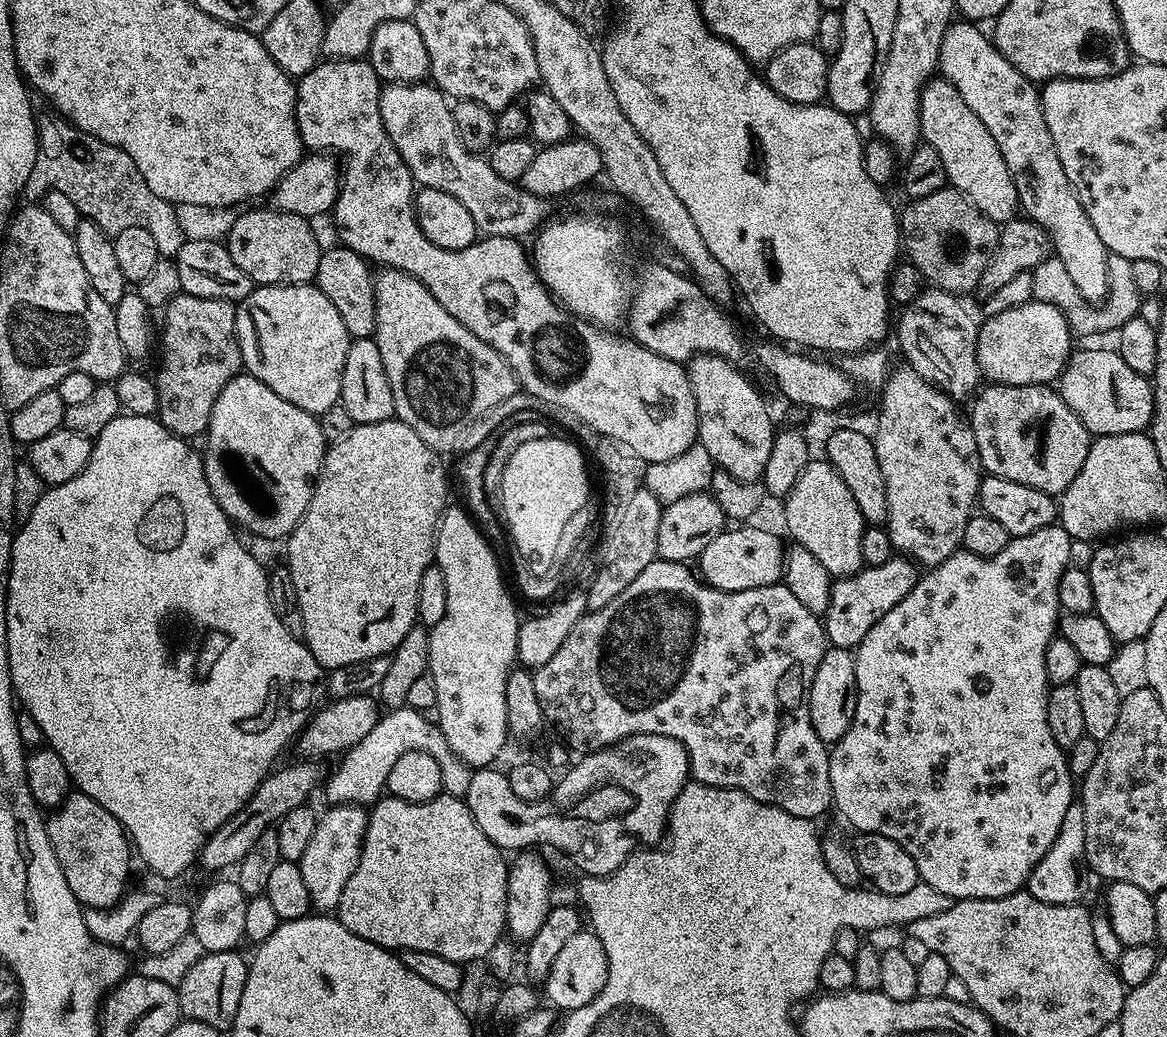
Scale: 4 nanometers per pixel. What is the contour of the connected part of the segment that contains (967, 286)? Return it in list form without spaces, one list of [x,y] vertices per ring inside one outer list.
[[[951,186],[907,203],[899,213],[900,239],[907,259],[929,285],[953,294],[971,293],[996,245],[998,225]]]

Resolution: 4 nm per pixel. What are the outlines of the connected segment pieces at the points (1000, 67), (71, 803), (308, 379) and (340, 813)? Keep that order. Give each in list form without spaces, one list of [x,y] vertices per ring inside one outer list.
[[[963,18],[953,19],[942,38],[939,75],[955,86],[958,94],[966,98],[966,106],[970,106],[970,110],[978,114],[982,126],[986,126],[986,130],[994,134],[994,142],[998,142],[998,150],[1002,150],[1002,158],[1006,158],[1006,170],[1010,170],[1010,178],[1014,178],[1023,215],[1034,221],[1048,236],[1051,251],[1065,266],[1082,298],[1090,304],[1098,305],[1107,299],[1110,286],[1108,248],[1102,238],[1098,238],[1098,230],[1094,230],[1086,210],[1082,210],[1082,202],[1078,202],[1078,194],[1074,194],[1074,186],[1070,186],[1070,178],[1066,178],[1062,162],[1058,162],[1058,150],[1054,150],[1054,138],[1050,138],[1050,126],[1046,126],[1046,118],[1042,114],[1037,85],[1027,80],[997,50],[989,33],[987,36],[980,28],[983,27],[979,23]]]
[[[73,790],[47,817],[46,827],[58,866],[66,874],[66,886],[70,886],[79,904],[85,909],[112,908],[126,895],[130,841],[106,806],[98,806],[94,798]]]
[[[315,283],[261,284],[253,287],[250,295],[236,304],[236,333],[244,363],[243,371],[270,386],[278,398],[294,402],[294,406],[311,412],[317,418],[330,410],[330,406],[340,403],[342,370],[346,366],[350,337],[346,322],[342,322],[330,298],[326,298],[326,294],[322,294]]]
[[[337,804],[335,806],[329,807],[327,809],[329,812],[319,817],[316,822],[316,829],[314,830],[314,838],[310,838],[309,845],[306,846],[306,854],[302,854],[302,858],[299,860],[300,873],[302,874],[302,882],[306,885],[306,892],[310,894],[310,902],[312,903],[312,908],[315,909],[317,913],[320,914],[332,914],[339,909],[340,899],[342,898],[342,890],[346,890],[346,882],[350,882],[350,874],[356,872],[356,867],[360,861],[360,848],[364,845],[364,835],[368,829],[368,812],[365,811],[361,805],[358,804]]]

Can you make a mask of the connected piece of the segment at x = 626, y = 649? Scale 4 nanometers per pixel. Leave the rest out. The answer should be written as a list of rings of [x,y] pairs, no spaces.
[[[657,558],[650,566],[646,566],[646,570],[642,570],[642,574],[638,574],[638,578],[634,578],[634,582],[630,582],[630,586],[626,586],[626,590],[622,590],[622,594],[618,594],[618,598],[614,598],[614,602],[599,610],[589,611],[578,621],[574,630],[566,634],[566,642],[558,646],[554,658],[550,658],[550,662],[534,672],[534,690],[538,693],[538,702],[542,702],[545,721],[551,727],[553,724],[564,735],[563,743],[569,749],[577,748],[577,753],[580,754],[607,750],[621,740],[638,734],[658,734],[674,738],[688,752],[690,776],[695,783],[719,788],[740,788],[758,802],[773,804],[790,814],[798,814],[798,818],[815,821],[816,816],[833,807],[829,749],[818,738],[818,734],[814,734],[808,705],[810,682],[814,682],[814,670],[818,670],[818,662],[822,662],[826,647],[821,617],[806,610],[806,606],[802,606],[802,602],[798,602],[798,598],[794,598],[794,594],[790,594],[790,590],[782,582],[750,590],[723,592],[705,584],[693,569],[691,572],[688,568],[691,567],[679,560]]]

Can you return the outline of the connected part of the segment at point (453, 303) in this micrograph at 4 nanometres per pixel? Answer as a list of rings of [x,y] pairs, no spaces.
[[[364,58],[325,59],[316,64],[310,74],[299,77],[296,84],[296,125],[305,149],[331,150],[342,157],[342,183],[334,217],[344,239],[341,240],[343,247],[354,250],[373,265],[409,272],[421,280],[426,290],[430,290],[430,294],[446,306],[446,314],[454,314],[454,318],[458,318],[470,334],[478,334],[482,342],[494,346],[494,350],[506,358],[519,387],[541,405],[561,408],[577,416],[582,423],[589,424],[596,434],[626,442],[638,458],[649,464],[666,462],[666,458],[678,458],[678,454],[697,443],[700,423],[696,417],[694,390],[690,390],[683,363],[662,358],[627,335],[615,336],[615,331],[572,315],[541,282],[529,253],[519,239],[484,236],[466,246],[466,250],[446,250],[434,246],[434,242],[422,234],[416,221],[411,172],[389,138],[379,112],[381,89],[380,77]]]

